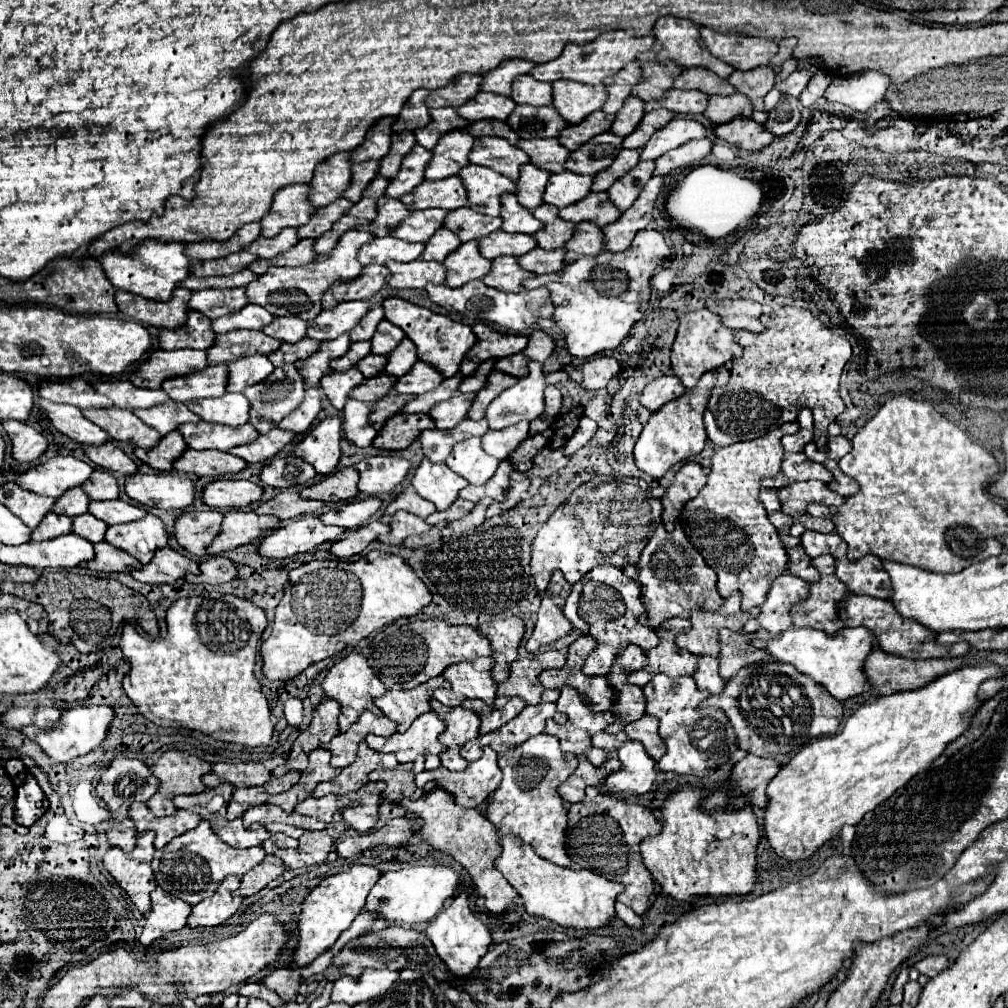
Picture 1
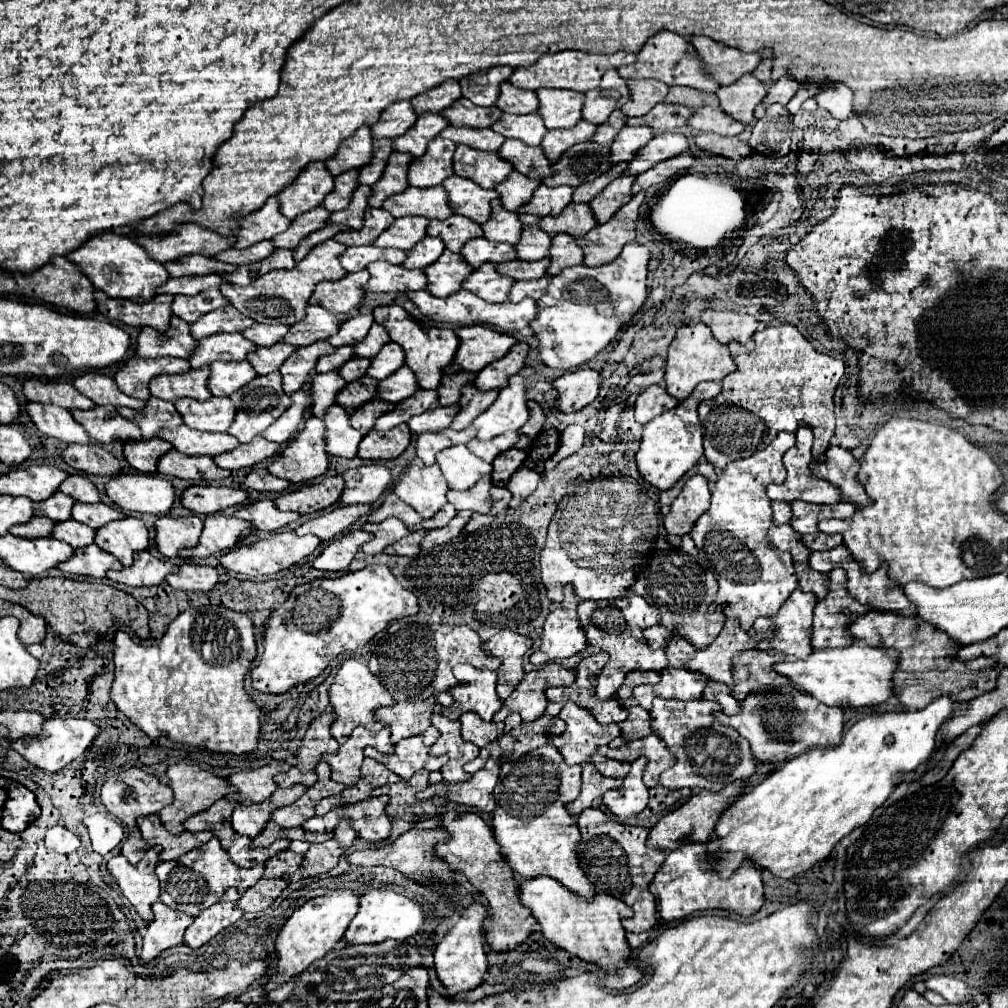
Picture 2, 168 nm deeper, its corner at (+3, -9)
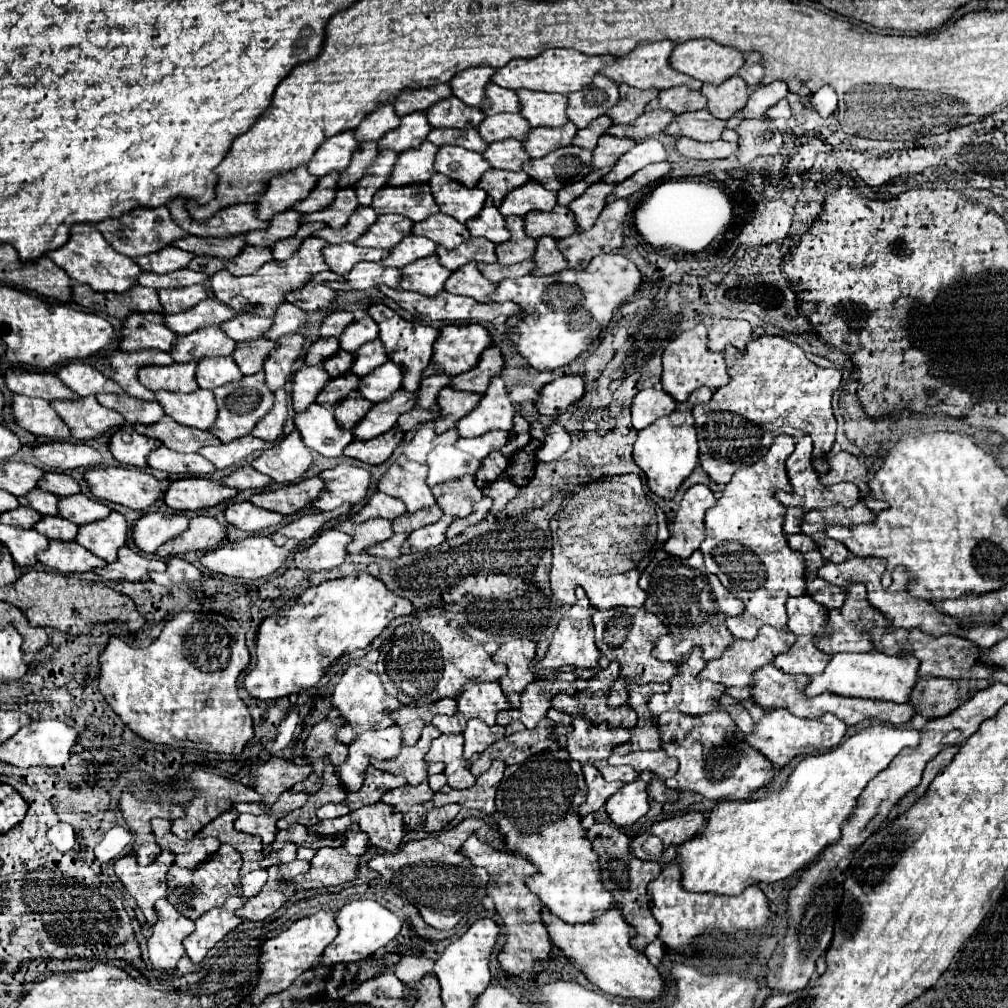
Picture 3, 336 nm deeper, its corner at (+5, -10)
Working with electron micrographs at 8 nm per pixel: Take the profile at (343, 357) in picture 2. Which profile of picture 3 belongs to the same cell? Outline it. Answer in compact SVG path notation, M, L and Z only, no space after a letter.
M319 337L317 341L311 343L311 347L307 349L305 355L305 363L307 365L323 365L323 361L327 357L331 357L333 353L339 351L339 343L337 337Z

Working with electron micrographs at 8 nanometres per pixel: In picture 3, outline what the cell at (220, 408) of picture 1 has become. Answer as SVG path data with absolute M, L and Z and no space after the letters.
M197 389L195 393L159 391L155 395L159 405L163 405L165 415L173 417L181 425L209 429L217 419L217 403L211 391L205 389Z

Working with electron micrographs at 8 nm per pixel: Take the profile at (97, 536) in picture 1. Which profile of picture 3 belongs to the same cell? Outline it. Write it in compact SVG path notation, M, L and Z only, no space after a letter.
M41 517L39 525L35 525L39 533L43 533L47 539L59 539L59 541L73 541L77 535L77 525L63 519L63 517Z

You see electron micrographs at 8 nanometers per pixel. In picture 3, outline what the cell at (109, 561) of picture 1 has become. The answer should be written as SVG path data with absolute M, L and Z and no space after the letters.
M49 541L49 547L39 553L39 563L59 573L87 573L105 561L75 541Z

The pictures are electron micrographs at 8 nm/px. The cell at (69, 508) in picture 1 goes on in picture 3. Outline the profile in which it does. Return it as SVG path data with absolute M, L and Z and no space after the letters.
M33 489L31 493L27 493L27 497L21 497L21 501L25 505L33 507L41 515L57 515L59 497L55 497L53 493L47 493L43 489Z

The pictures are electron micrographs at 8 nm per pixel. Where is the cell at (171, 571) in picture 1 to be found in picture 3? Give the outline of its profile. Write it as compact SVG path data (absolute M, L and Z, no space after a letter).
M129 547L119 549L117 561L107 563L95 573L103 579L123 579L123 581L147 581L149 571L165 571L165 561L155 557L143 557Z

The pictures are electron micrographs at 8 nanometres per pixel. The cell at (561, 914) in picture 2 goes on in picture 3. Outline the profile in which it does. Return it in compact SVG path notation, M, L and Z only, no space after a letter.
M543 909L543 921L547 925L549 939L555 943L555 947L559 947L573 963L573 967L581 971L601 991L613 997L637 999L645 1003L657 1001L665 995L665 981L657 967L653 967L643 953L637 953L629 945L631 937L635 935L635 929L625 923L619 909L609 909L603 917L599 917L599 923L587 925L567 925L551 911Z

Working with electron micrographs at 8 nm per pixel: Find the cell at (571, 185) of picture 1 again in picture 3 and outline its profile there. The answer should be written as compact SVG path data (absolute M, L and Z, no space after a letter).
M527 181L527 185L521 185L519 189L513 189L503 199L499 213L503 217L507 215L519 215L525 217L529 211L551 211L557 205L557 195L553 191L547 191L537 181Z

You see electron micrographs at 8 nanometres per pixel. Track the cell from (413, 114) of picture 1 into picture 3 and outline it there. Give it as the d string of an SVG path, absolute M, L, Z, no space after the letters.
M383 105L373 113L369 113L363 123L359 123L359 127L355 129L355 137L359 137L361 143L379 141L387 131L395 129L397 125L399 125L399 117L395 115L393 105Z

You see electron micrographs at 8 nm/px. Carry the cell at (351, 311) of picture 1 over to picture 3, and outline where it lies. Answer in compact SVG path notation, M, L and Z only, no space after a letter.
M283 303L277 311L275 311L275 317L273 317L273 325L271 329L267 331L267 339L273 339L277 341L279 337L283 335L289 335L289 333L297 333L301 327L307 325L307 313L301 311L297 305L291 305L291 303Z

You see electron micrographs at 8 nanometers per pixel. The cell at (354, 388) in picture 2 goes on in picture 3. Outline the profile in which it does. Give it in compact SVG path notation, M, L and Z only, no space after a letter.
M345 373L343 377L335 377L327 383L327 389L319 393L319 403L335 405L337 401L345 399L351 391L355 391L359 385L359 377L355 373Z

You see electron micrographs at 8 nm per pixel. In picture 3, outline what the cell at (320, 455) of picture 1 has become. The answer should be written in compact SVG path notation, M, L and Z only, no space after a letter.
M295 429L279 441L279 445L265 449L257 459L253 459L251 467L269 475L277 483L295 483L311 467L311 451Z

